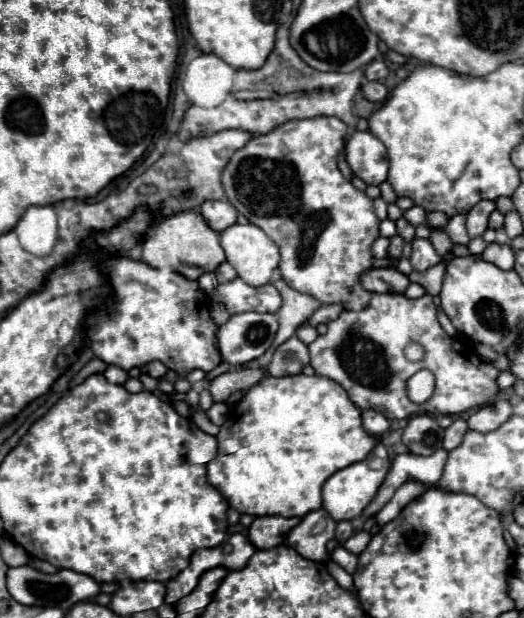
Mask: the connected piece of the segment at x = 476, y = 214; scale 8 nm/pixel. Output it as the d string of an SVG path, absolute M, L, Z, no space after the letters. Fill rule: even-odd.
M482 200L478 202L470 212L468 212L468 218L466 218L466 230L468 230L468 236L470 238L476 238L476 236L482 236L484 230L488 228L488 216L490 212L496 208L494 202L490 200Z

